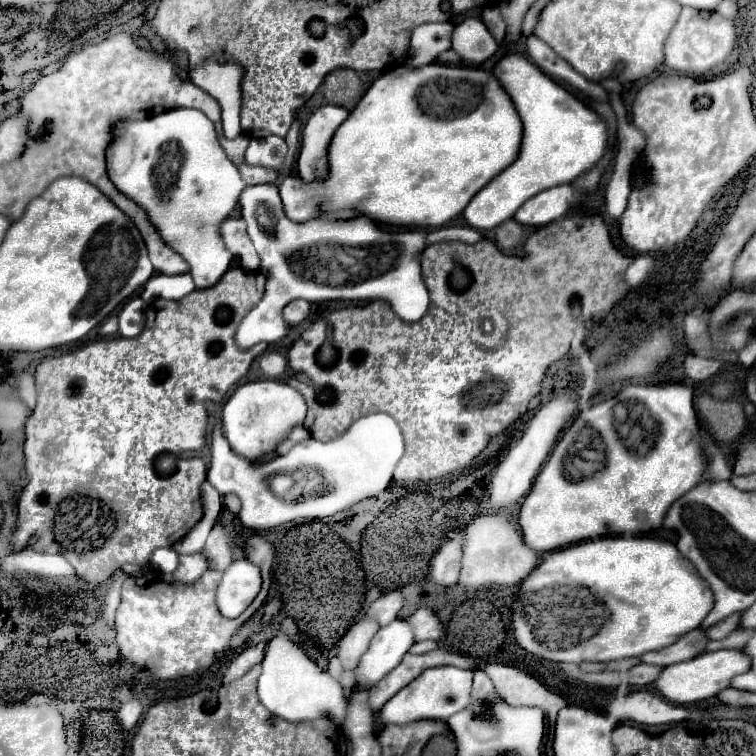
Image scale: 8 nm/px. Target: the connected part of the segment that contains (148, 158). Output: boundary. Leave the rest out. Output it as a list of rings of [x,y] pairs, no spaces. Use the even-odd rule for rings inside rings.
[[[180,107],[148,117],[144,121],[122,121],[116,125],[114,135],[116,137],[108,149],[108,173],[114,185],[118,185],[122,193],[146,209],[150,221],[160,231],[164,241],[168,241],[170,247],[188,261],[196,289],[216,285],[232,261],[232,253],[224,247],[218,225],[236,207],[238,195],[246,183],[242,181],[234,163],[226,157],[214,131],[214,123],[198,109]]]

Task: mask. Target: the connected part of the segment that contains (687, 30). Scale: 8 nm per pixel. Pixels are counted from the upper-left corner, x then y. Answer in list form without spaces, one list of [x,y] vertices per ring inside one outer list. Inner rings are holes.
[[[684,7],[664,47],[666,65],[686,75],[708,73],[712,67],[728,59],[728,55],[734,51],[736,41],[738,41],[738,35],[736,35],[736,25],[732,19],[726,19],[714,11],[698,11],[698,9]]]

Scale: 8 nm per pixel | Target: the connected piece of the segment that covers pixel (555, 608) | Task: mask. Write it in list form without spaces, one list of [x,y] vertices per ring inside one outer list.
[[[622,535],[582,541],[546,553],[538,569],[534,569],[520,587],[518,601],[512,605],[512,627],[520,647],[550,661],[616,661],[640,657],[648,651],[672,645],[690,629],[700,627],[712,607],[714,593],[710,585],[674,543],[652,537]]]

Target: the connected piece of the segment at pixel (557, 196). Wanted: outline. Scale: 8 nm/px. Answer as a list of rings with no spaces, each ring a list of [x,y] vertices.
[[[560,185],[548,191],[538,193],[536,197],[528,199],[514,215],[514,219],[522,225],[542,227],[558,217],[562,217],[576,199],[582,199],[580,193],[572,189],[572,185]]]

